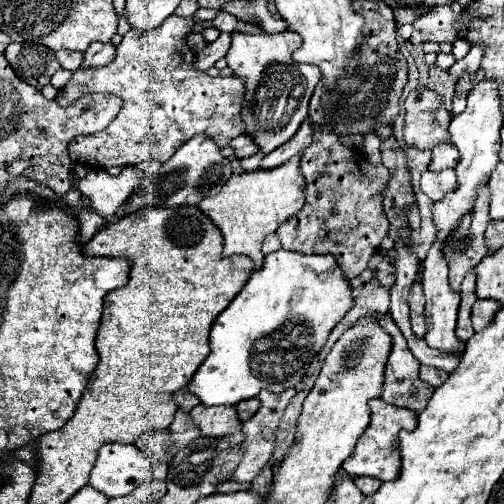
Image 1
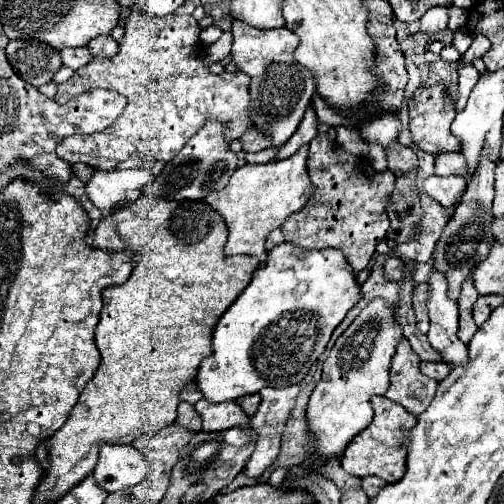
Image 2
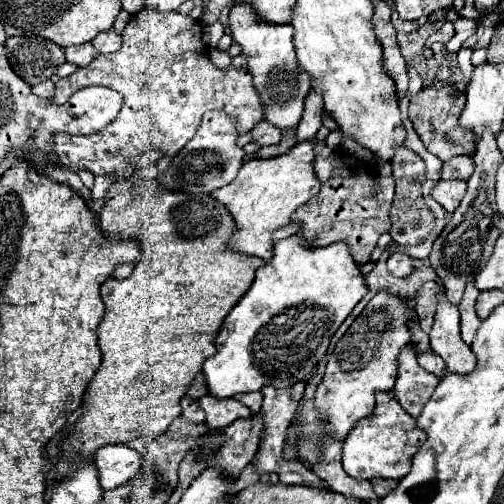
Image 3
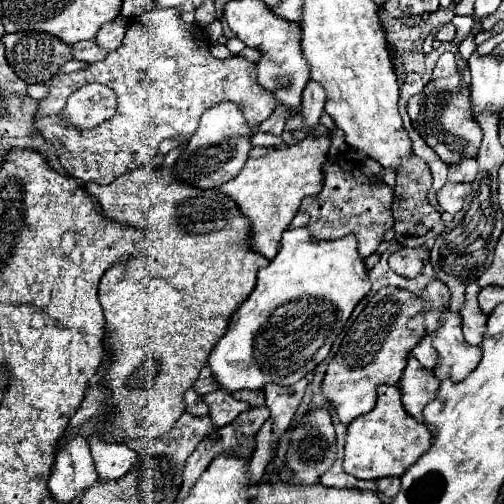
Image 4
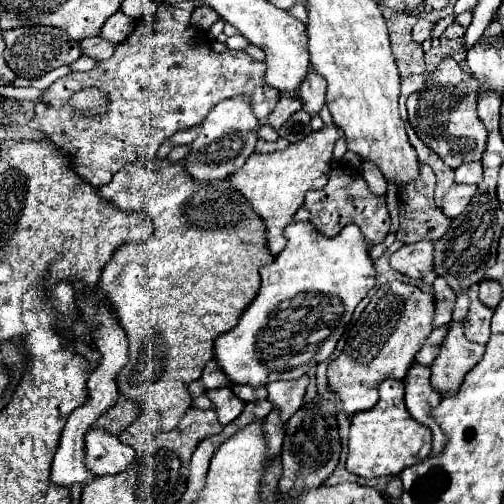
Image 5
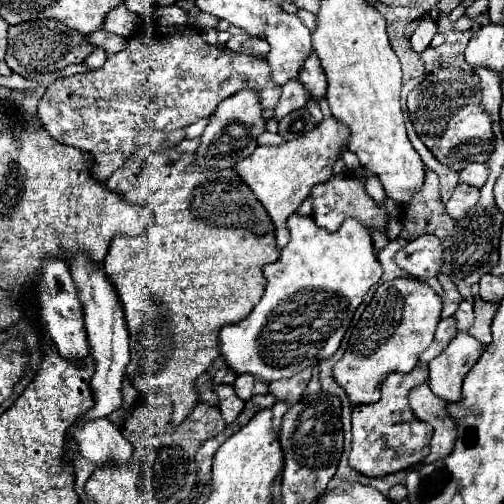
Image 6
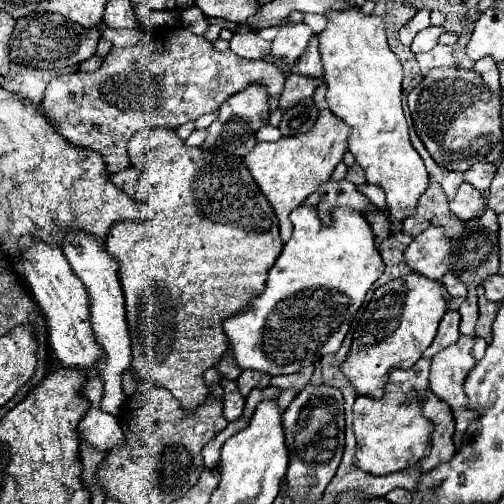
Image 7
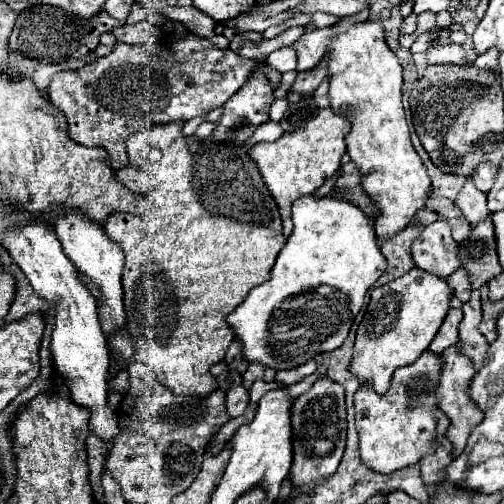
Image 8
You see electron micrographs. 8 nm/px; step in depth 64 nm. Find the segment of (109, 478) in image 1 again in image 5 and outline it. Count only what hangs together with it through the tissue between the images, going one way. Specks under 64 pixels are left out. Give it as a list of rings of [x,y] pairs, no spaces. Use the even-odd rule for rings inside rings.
[[[104,430],[86,432],[86,466],[96,476],[114,476],[124,472],[134,458],[134,450]]]

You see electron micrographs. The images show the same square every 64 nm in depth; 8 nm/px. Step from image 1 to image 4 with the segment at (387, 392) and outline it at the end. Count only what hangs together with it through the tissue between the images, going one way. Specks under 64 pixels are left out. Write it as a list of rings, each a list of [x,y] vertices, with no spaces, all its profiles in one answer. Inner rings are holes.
[[[408,356],[398,388],[402,394],[404,410],[418,422],[422,422],[422,408],[434,398],[438,386],[440,380],[434,376],[434,372],[422,368],[414,356]]]

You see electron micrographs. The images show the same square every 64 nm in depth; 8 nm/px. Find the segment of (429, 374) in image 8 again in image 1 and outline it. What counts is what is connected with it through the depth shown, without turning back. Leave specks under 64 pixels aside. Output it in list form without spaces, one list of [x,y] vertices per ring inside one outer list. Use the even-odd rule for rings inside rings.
[[[380,398],[370,400],[368,406],[372,412],[370,424],[368,424],[366,432],[360,436],[352,456],[344,462],[344,472],[348,472],[350,476],[372,476],[372,478],[380,478],[382,482],[390,482],[390,480],[396,480],[396,476],[400,472],[400,454],[396,452],[398,432],[400,430],[412,432],[418,424],[418,420],[416,420],[418,416],[416,416],[416,412],[410,412],[408,408],[386,404]]]

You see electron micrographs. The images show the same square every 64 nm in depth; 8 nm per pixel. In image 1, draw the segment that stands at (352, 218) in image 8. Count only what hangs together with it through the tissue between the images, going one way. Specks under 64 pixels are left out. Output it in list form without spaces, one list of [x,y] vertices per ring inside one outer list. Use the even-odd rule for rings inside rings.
[[[288,250],[268,254],[264,258],[264,266],[252,272],[242,292],[216,318],[210,330],[210,354],[192,376],[188,392],[198,396],[204,406],[236,406],[242,400],[258,396],[260,390],[284,392],[286,388],[300,384],[310,362],[326,344],[330,330],[354,306],[350,284],[336,266],[334,256],[308,256]]]

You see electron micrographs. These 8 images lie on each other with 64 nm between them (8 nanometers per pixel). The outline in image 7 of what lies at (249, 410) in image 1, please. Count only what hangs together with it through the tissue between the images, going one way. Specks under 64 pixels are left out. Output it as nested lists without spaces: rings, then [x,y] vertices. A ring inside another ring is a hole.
[[[244,370],[244,372],[240,374],[240,378],[238,378],[238,388],[240,388],[240,392],[242,392],[244,396],[248,396],[248,394],[258,386],[260,376],[262,376],[262,374],[258,374],[258,372],[254,372],[254,370]]]

